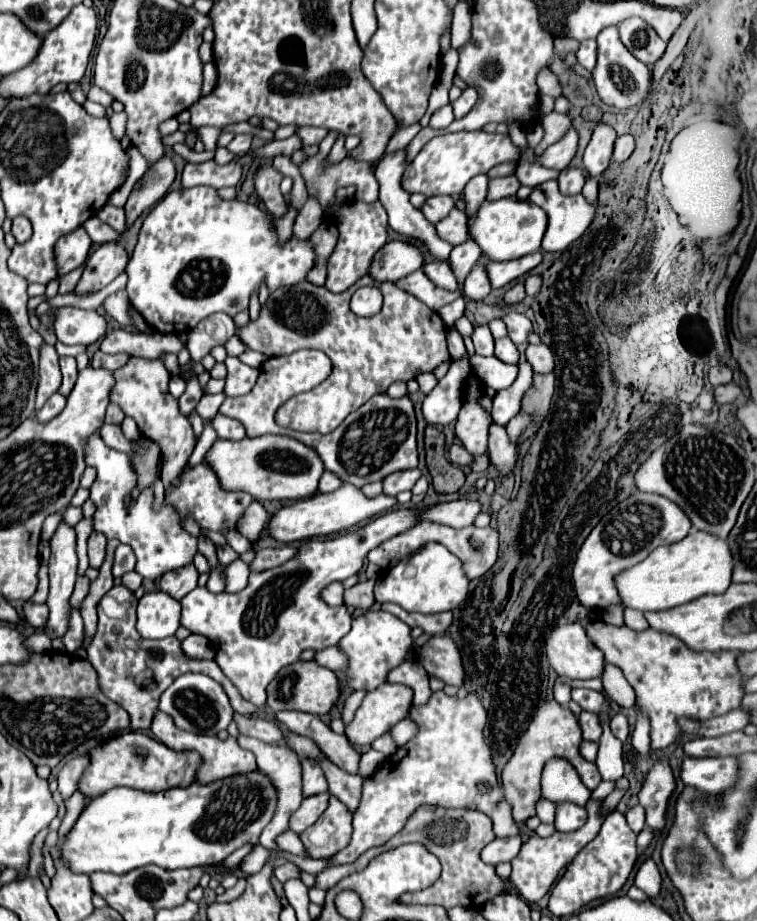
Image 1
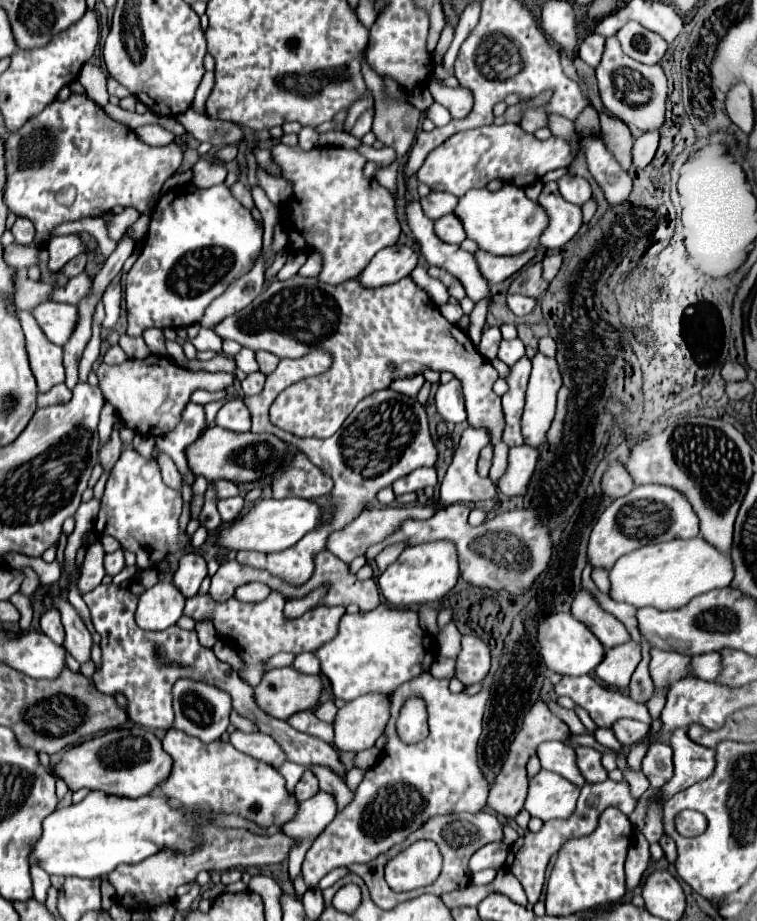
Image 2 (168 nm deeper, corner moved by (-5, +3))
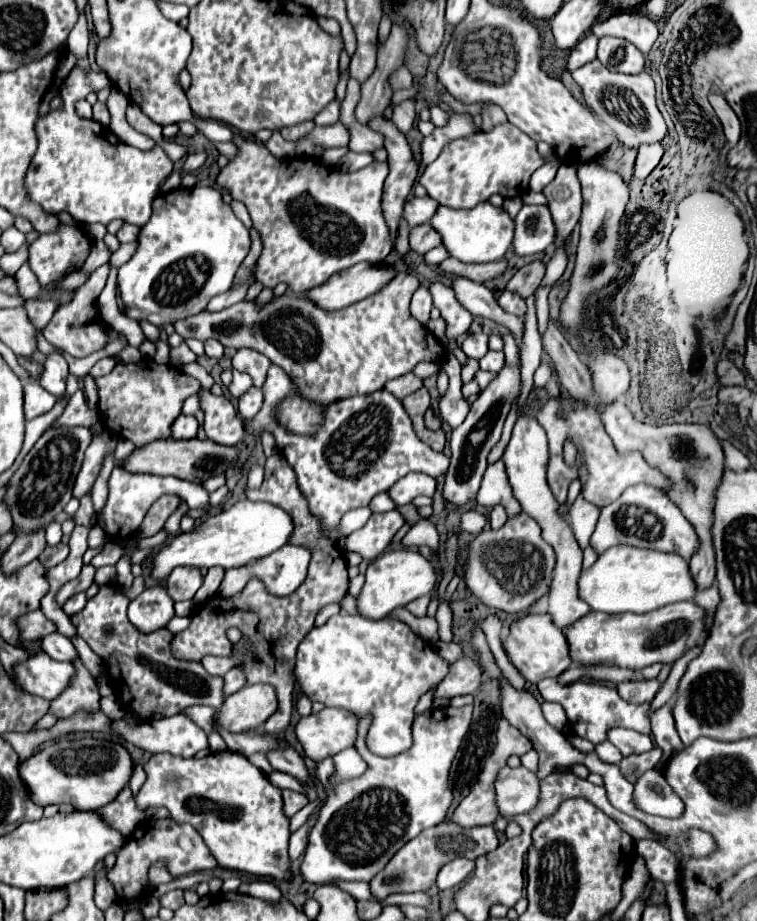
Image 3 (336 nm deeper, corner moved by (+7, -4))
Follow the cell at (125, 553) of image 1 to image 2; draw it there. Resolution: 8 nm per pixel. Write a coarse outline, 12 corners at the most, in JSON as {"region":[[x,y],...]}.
{"region":[[122,549],[106,555],[104,567],[108,575],[124,569]]}

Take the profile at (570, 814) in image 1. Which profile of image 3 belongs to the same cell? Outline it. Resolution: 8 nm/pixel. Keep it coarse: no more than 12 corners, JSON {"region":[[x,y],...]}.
{"region":[[524,766],[494,780],[498,810],[524,814],[538,800],[538,778]]}

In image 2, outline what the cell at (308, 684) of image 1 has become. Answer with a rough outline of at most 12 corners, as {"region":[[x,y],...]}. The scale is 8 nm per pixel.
{"region":[[294,667],[264,675],[254,693],[260,709],[288,719],[316,709],[320,675]]}

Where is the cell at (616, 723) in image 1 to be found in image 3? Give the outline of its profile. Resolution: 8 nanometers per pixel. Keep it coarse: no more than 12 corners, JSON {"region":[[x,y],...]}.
{"region":[[612,728],[608,740],[622,756],[654,748],[650,736]]}

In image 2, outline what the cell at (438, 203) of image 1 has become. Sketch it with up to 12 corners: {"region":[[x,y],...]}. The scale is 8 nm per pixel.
{"region":[[434,193],[420,199],[432,221],[452,213],[458,197]]}

